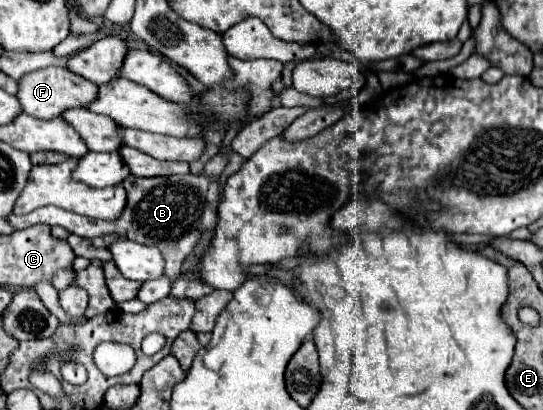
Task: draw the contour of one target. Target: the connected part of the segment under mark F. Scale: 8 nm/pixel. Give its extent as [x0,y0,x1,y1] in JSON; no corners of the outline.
[16,66,98,120]

